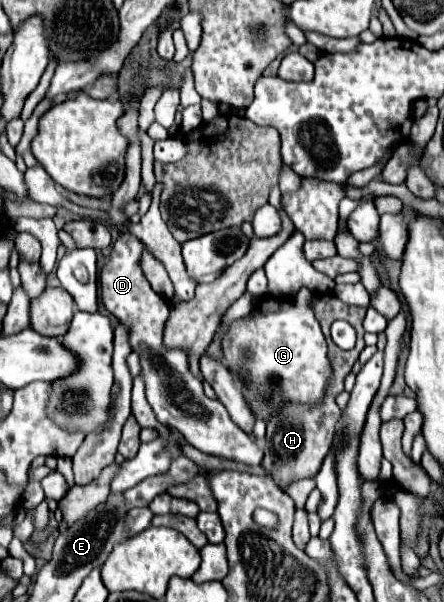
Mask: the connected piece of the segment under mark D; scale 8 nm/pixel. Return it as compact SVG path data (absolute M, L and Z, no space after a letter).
M132 234L118 236L118 240L112 244L108 262L100 270L100 300L106 310L130 330L128 342L132 352L140 356L140 376L144 378L146 400L156 414L156 420L168 428L178 430L190 446L206 454L232 458L244 464L260 464L260 446L230 420L222 402L212 400L204 394L202 382L190 372L188 350L164 346L162 334L170 314L170 304L164 296L156 294L150 282L144 278L140 266L142 248L142 242L138 242L138 238L134 238Z

